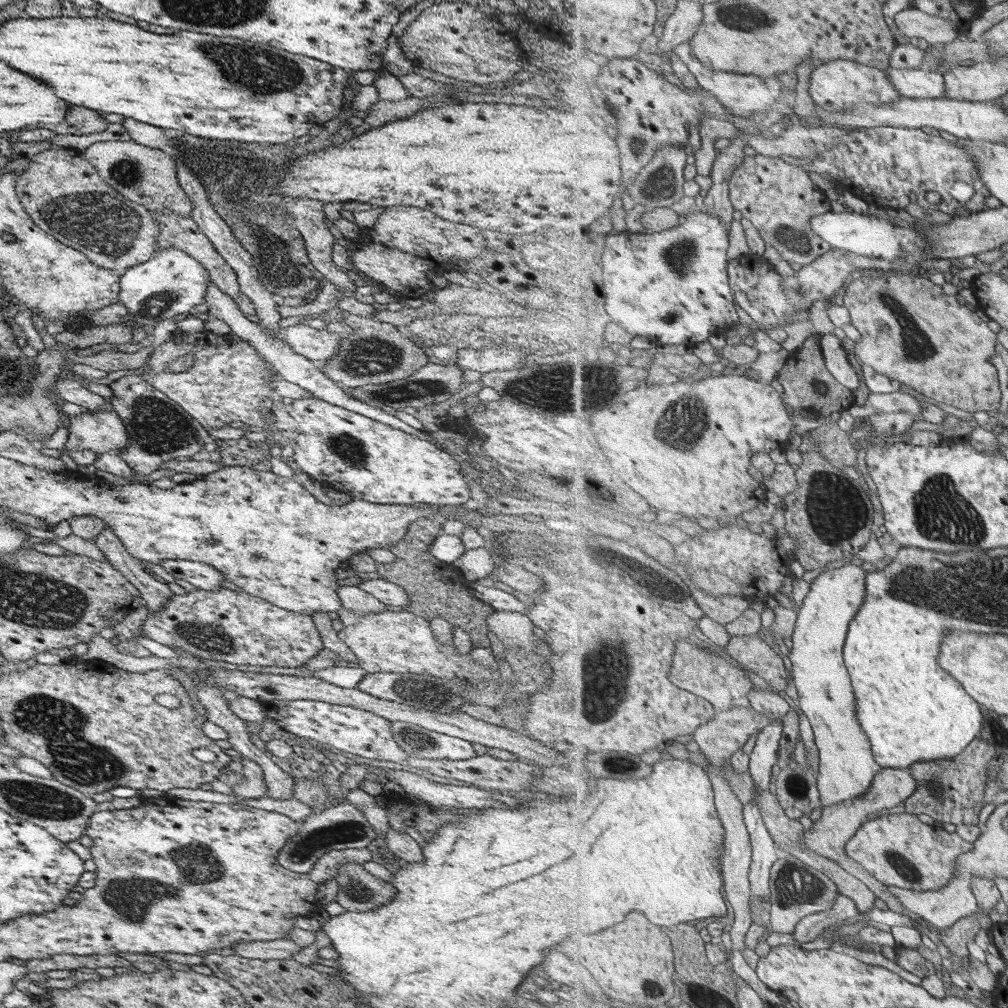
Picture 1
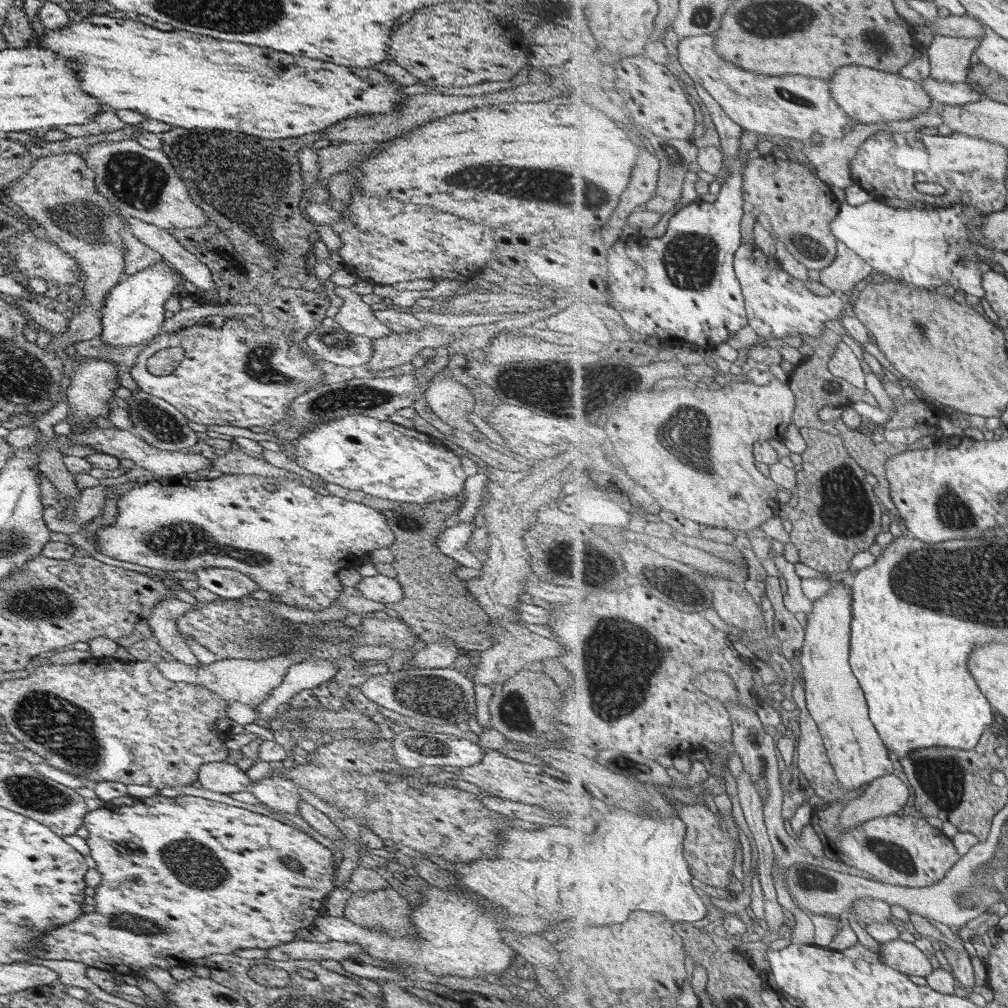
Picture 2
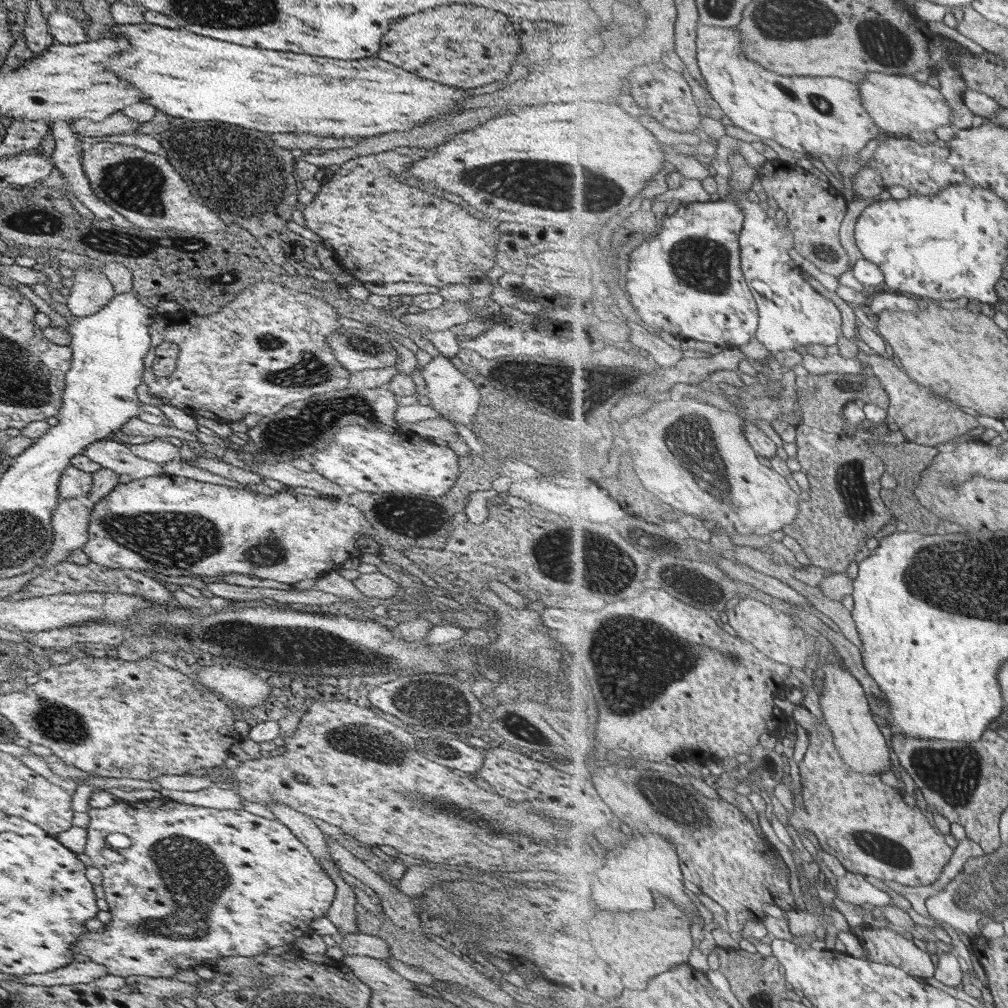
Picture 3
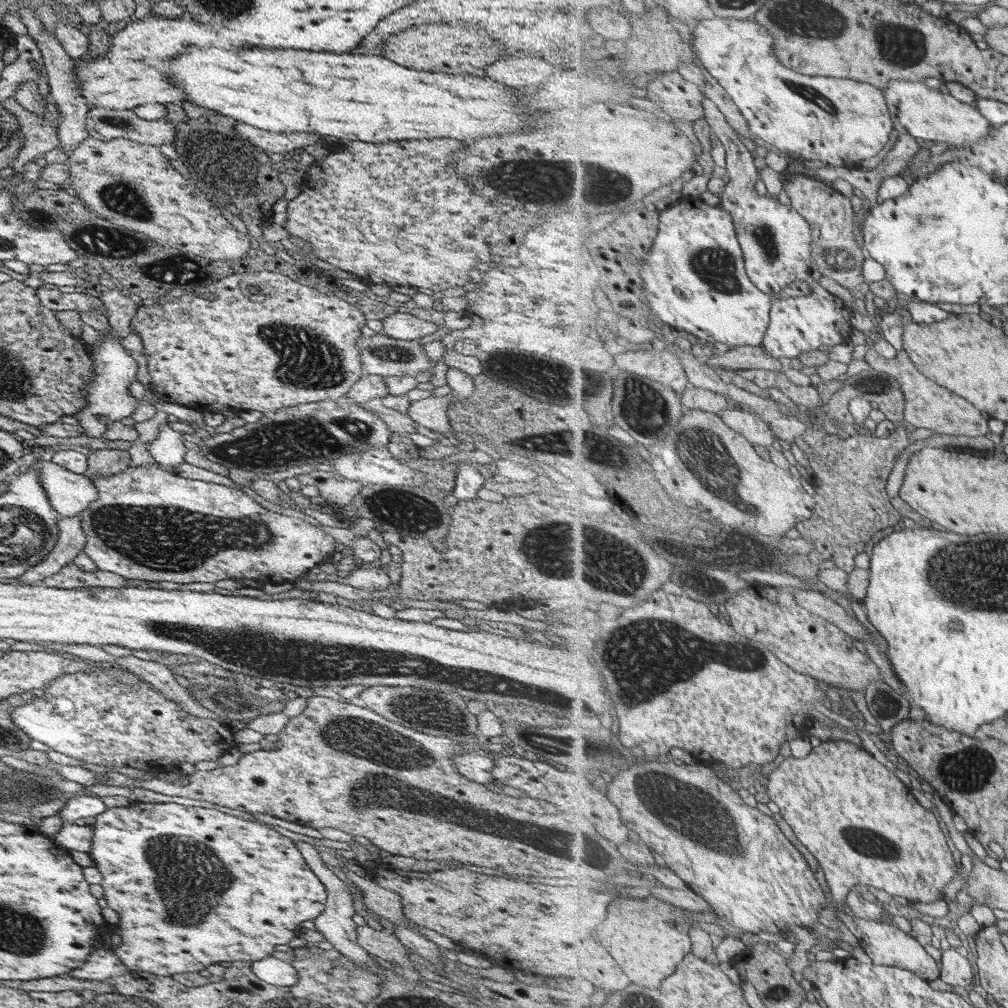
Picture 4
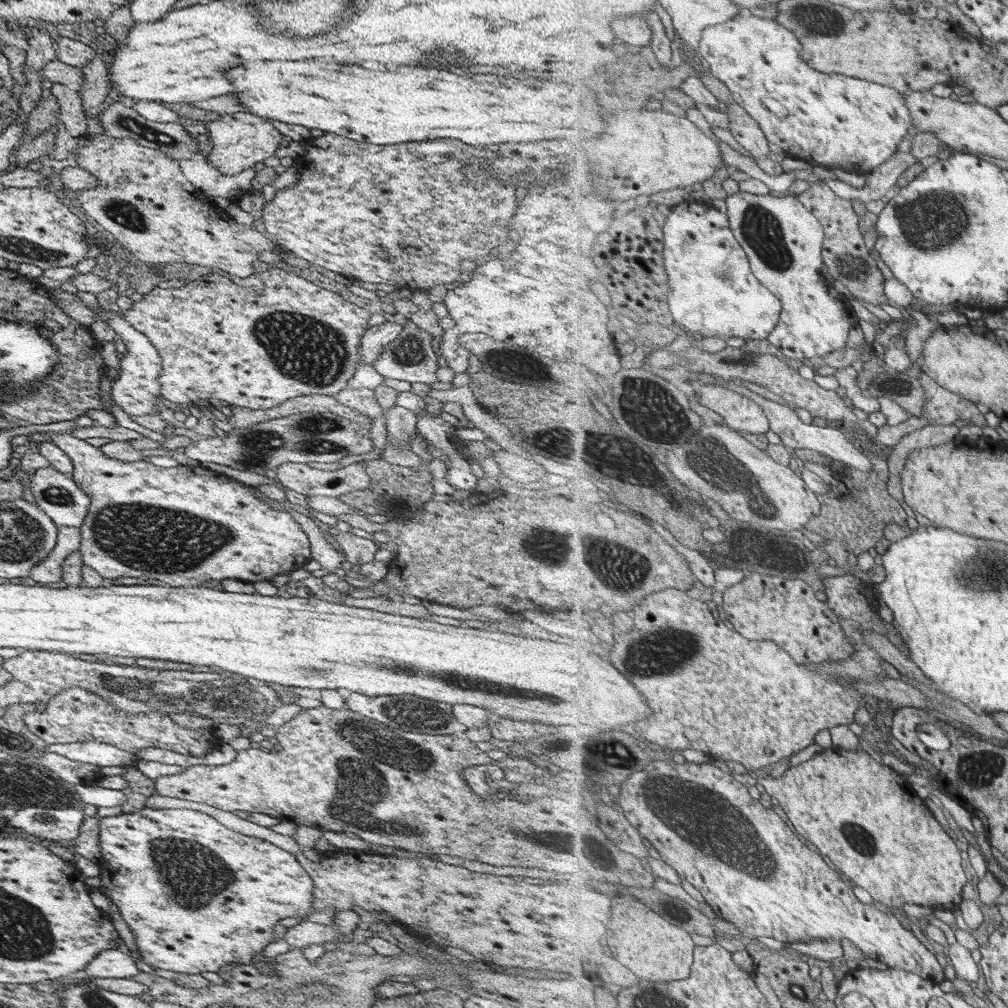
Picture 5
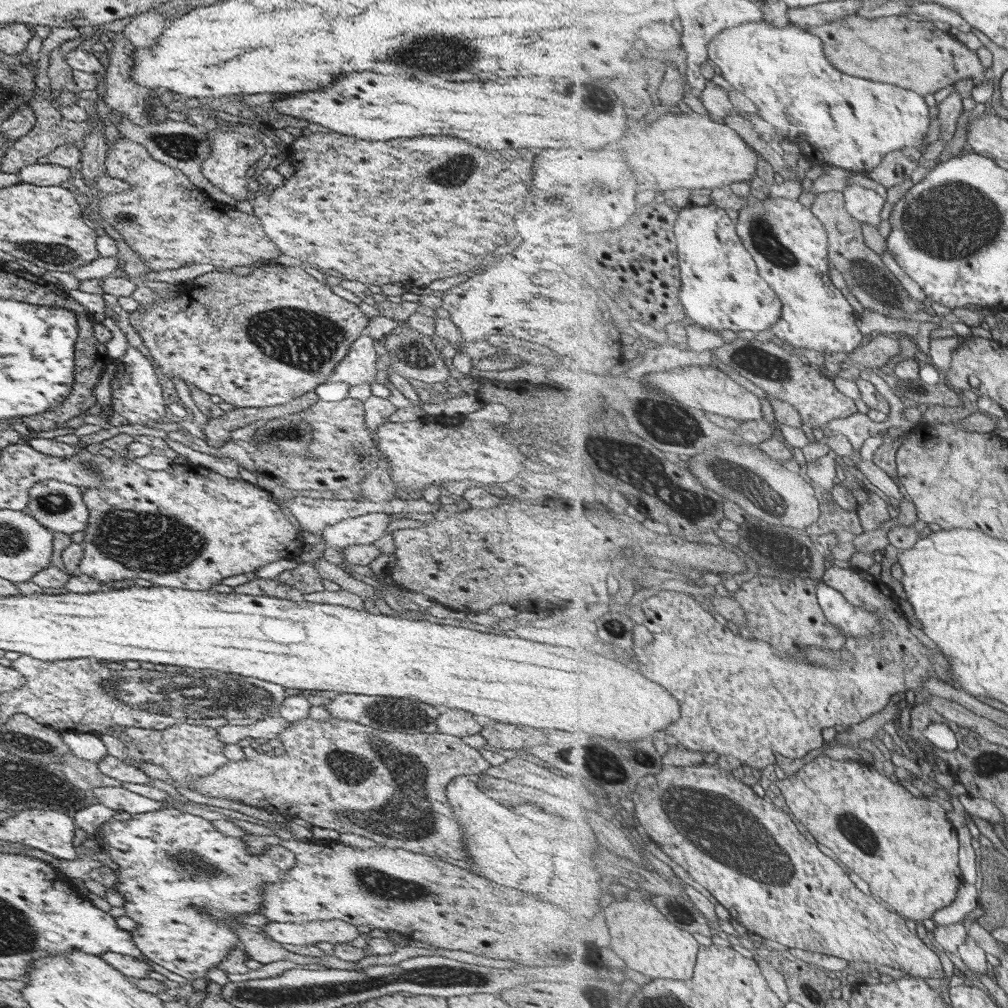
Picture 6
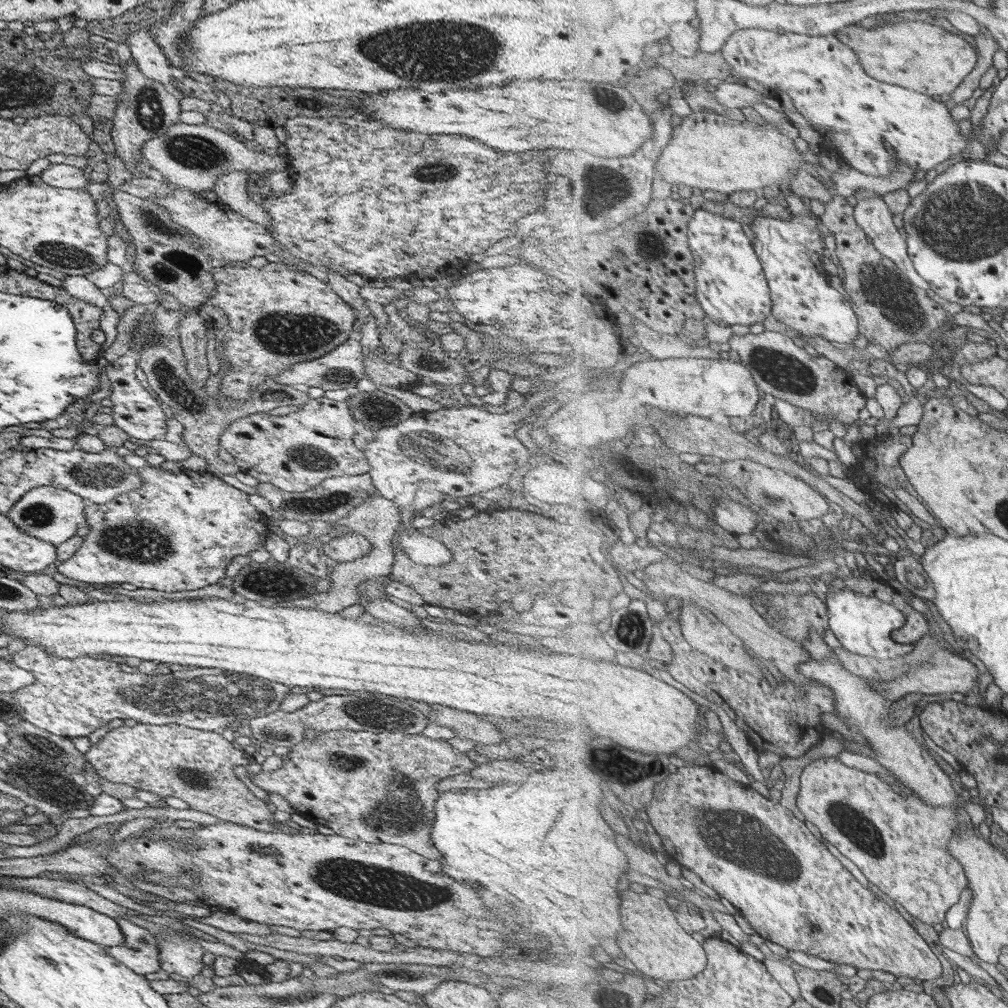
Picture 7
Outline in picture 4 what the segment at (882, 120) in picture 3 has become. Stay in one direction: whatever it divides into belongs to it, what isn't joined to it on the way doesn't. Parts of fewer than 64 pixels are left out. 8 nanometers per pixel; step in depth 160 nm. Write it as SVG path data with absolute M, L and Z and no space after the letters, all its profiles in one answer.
M892 80L883 90L892 112L895 130L899 134L912 134L926 144L932 141L946 142L955 147L977 144L994 126L977 106L965 104L949 93L931 89L923 81Z

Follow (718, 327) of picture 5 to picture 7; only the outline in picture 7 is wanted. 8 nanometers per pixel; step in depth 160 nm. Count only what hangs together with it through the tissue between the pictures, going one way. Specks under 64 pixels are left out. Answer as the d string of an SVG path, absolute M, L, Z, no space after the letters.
M696 209L689 223L688 237L693 256L697 256L694 265L698 299L709 318L716 324L749 327L773 314L772 289L764 265L739 221L733 221L729 215Z

